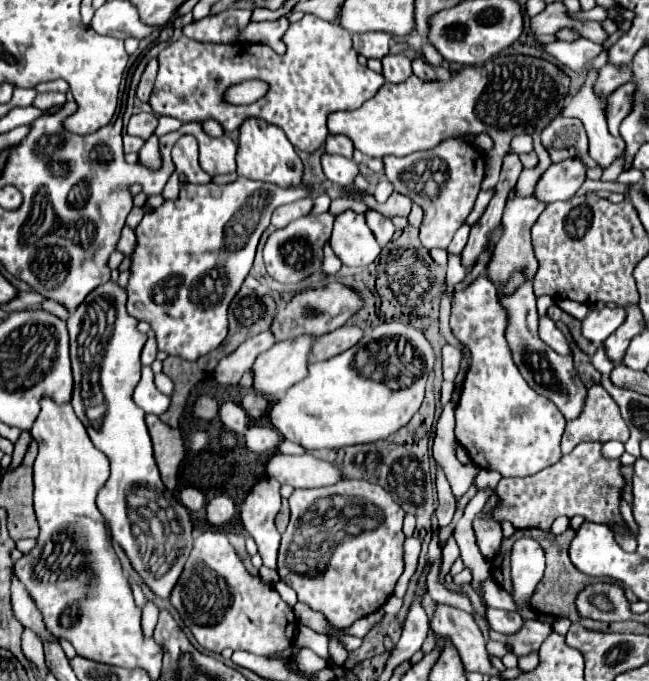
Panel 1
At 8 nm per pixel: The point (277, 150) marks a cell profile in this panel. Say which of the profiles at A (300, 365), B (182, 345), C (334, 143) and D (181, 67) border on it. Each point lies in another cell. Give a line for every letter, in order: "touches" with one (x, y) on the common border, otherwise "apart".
A: apart
B: touches (269, 182)
C: apart
D: touches (273, 125)

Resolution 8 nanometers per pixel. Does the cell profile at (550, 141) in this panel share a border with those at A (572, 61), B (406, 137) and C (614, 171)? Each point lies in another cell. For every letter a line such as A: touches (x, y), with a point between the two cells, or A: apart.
A: apart
B: touches (550, 123)
C: apart

